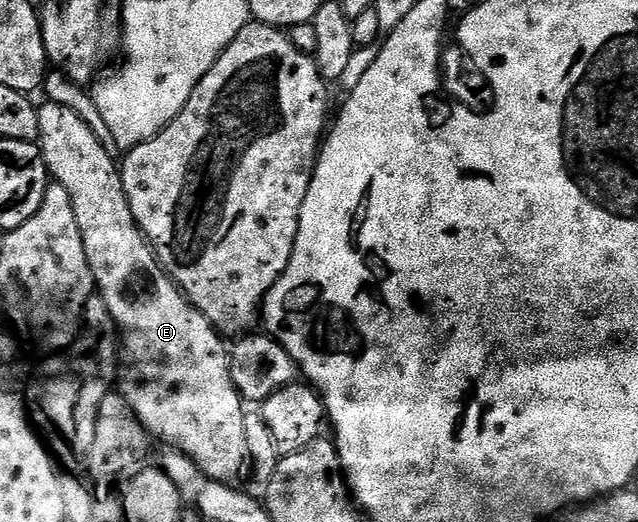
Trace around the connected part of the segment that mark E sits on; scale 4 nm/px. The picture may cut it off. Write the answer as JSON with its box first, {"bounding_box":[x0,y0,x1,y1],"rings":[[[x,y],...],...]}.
{"bounding_box":[38,102,249,482],"rings":[[[44,102],[39,105],[40,110],[40,139],[38,141],[40,150],[44,154],[44,161],[48,167],[51,179],[57,184],[66,186],[70,194],[70,202],[74,202],[74,212],[78,214],[78,226],[82,230],[82,238],[86,246],[86,256],[90,262],[90,270],[94,274],[95,282],[98,285],[98,294],[103,297],[106,306],[110,306],[110,314],[116,320],[116,331],[118,333],[118,348],[122,353],[122,371],[118,376],[118,391],[121,396],[126,398],[126,402],[134,410],[134,414],[140,420],[140,425],[146,429],[149,437],[161,440],[168,444],[169,449],[184,453],[198,467],[201,472],[210,480],[223,480],[225,482],[235,481],[235,476],[243,470],[244,464],[249,463],[248,454],[248,425],[249,421],[244,420],[244,405],[246,400],[241,396],[240,389],[236,387],[236,377],[234,375],[233,357],[230,355],[230,348],[224,345],[225,337],[219,328],[212,323],[201,308],[197,308],[195,303],[182,291],[181,285],[175,279],[172,280],[166,273],[160,269],[160,264],[156,261],[157,253],[143,229],[140,228],[132,210],[130,202],[124,193],[122,178],[120,177],[120,168],[112,159],[113,153],[107,152],[102,146],[102,142],[94,134],[88,123],[80,117],[74,110],[67,108],[62,104],[53,104]]]}

